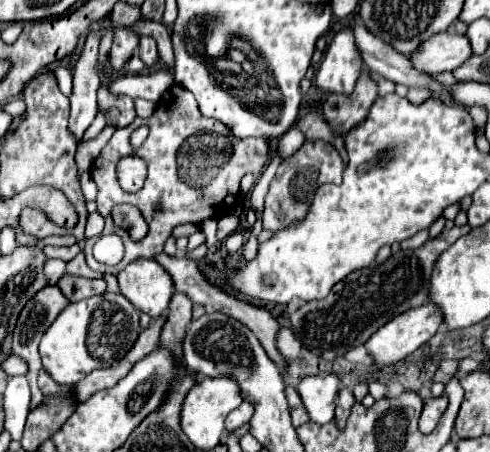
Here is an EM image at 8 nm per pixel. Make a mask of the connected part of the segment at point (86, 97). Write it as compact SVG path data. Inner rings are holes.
M103 31L87 35L85 45L73 69L73 93L69 97L71 101L69 129L77 139L83 137L83 133L97 115L97 89L101 85L97 57L99 57L101 37Z

